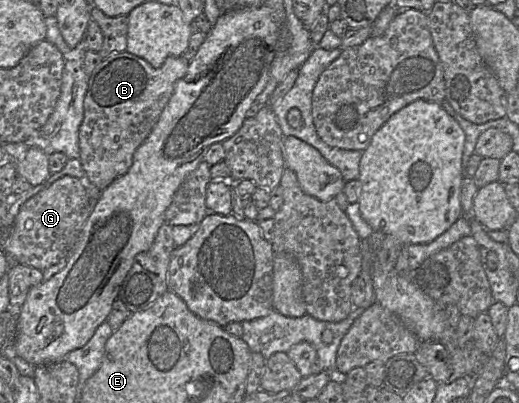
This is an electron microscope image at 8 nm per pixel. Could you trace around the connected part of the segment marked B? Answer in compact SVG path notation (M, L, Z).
M129 52L114 53L104 58L90 75L84 99L84 119L79 129L80 157L85 177L100 190L130 169L138 147L147 139L170 100L175 82L187 73L189 61L182 56L168 56L163 65L154 68L145 59Z

